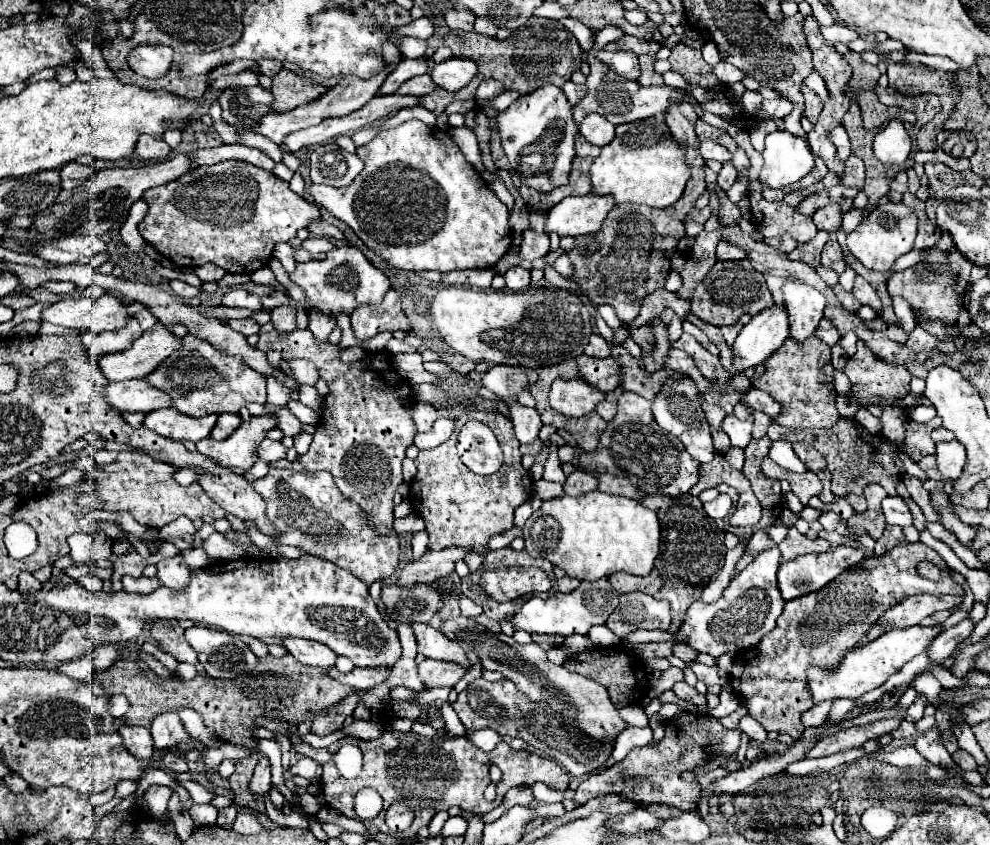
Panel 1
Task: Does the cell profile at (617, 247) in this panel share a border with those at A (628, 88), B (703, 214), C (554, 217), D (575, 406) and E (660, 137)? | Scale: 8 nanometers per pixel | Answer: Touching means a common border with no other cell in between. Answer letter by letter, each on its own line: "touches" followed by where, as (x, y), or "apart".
A: touches (675, 104)
B: touches (684, 220)
C: touches (608, 212)
D: apart
E: touches (685, 184)

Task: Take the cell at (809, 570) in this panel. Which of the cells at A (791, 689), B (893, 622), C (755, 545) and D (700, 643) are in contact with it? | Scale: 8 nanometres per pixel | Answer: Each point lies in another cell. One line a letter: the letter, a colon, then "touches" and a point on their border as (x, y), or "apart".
A: touches (829, 582)
B: apart
C: apart
D: touches (777, 583)

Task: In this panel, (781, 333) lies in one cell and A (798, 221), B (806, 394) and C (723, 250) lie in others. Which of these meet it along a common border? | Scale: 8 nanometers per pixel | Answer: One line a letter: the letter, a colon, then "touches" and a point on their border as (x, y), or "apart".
A: apart
B: touches (772, 353)
C: apart

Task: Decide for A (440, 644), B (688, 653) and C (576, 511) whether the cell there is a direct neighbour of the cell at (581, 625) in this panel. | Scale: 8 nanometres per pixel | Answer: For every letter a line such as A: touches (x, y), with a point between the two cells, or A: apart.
A: apart
B: apart
C: touches (593, 580)

